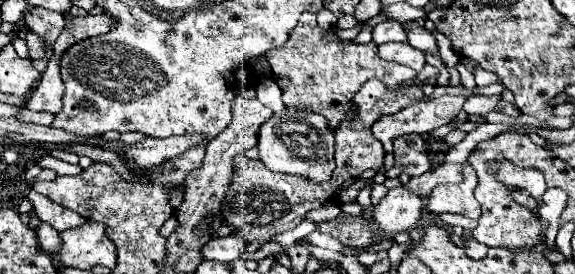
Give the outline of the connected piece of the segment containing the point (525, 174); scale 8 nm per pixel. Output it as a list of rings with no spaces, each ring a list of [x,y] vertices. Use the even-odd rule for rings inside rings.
[[[510,160],[490,162],[490,168],[498,168],[498,176],[496,178],[502,184],[512,186],[512,188],[520,188],[520,190],[532,194],[534,198],[542,198],[542,194],[548,188],[542,172],[538,172],[536,168],[520,168]]]

